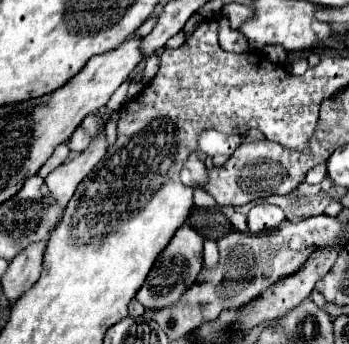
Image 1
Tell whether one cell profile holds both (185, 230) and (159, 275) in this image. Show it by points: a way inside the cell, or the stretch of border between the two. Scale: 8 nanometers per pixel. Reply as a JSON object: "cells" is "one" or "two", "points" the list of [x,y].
{"cells":"one","points":[[168,253]]}

